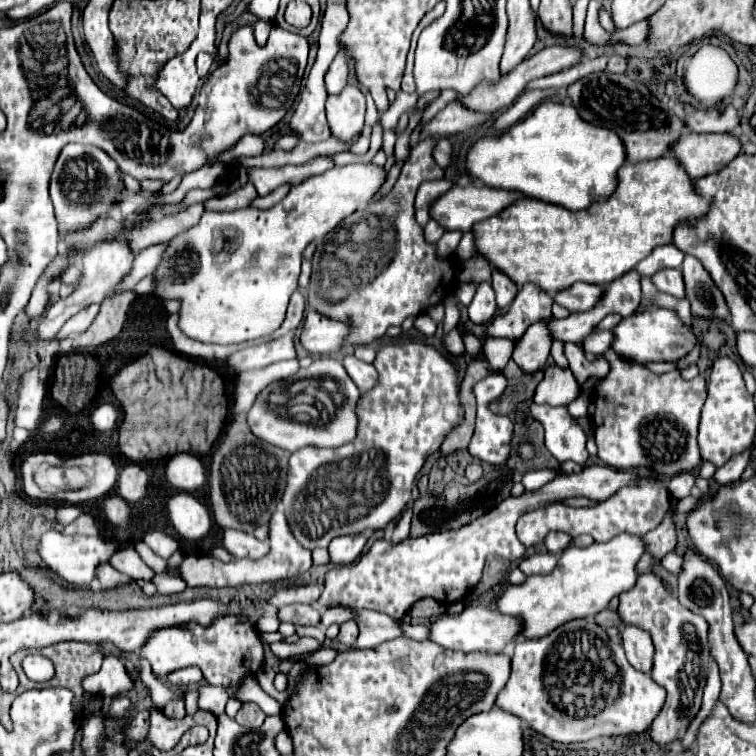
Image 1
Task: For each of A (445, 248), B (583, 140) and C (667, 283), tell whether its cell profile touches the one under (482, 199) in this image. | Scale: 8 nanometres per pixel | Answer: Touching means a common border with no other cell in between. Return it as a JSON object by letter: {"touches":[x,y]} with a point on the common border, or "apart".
{"A":{"touches":[455,230]},"B":{"touches":[503,189]},"C":"apart"}

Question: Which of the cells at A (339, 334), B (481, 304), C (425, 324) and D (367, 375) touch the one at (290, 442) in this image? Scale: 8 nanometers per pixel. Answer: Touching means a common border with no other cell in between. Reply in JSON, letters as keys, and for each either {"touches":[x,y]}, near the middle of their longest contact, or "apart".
{"A":{"touches":[325,355]},"B":"apart","C":"apart","D":{"touches":[349,375]}}

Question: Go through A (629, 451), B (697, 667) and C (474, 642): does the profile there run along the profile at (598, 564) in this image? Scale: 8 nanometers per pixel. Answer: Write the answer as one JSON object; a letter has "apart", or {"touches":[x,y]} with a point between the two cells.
{"A":"apart","B":{"touches":[632,588]},"C":{"touches":[514,615]}}

